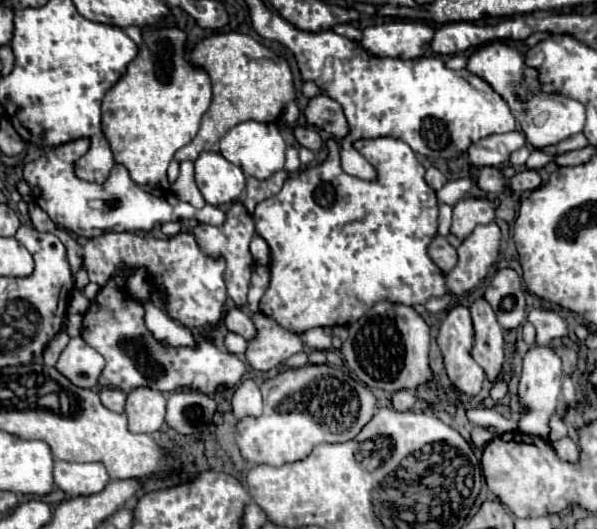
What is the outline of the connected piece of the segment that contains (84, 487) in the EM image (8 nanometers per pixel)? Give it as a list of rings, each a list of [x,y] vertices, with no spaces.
[[[55,460],[53,478],[55,484],[69,496],[101,492],[109,482],[109,474],[101,462],[77,464],[77,462]]]

